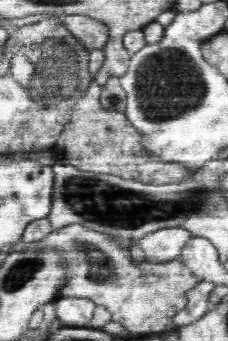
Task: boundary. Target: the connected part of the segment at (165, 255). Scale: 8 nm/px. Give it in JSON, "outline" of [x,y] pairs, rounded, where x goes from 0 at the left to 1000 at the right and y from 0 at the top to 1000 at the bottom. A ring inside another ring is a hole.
{"outline":[[[754,666],[675,677],[596,704],[596,718],[632,736],[640,762],[732,768],[785,754],[803,718],[838,695],[825,677]]]}

